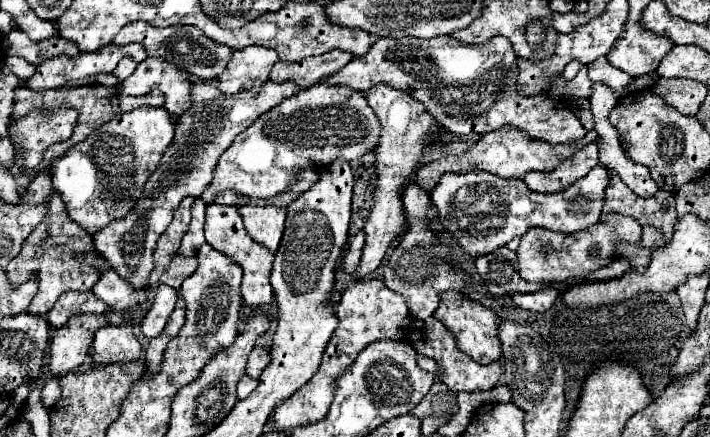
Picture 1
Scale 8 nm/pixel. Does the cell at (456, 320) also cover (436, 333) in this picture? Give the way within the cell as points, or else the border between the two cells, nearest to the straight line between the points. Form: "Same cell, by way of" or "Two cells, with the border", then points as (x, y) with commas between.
Two cells, with the border (433, 315), (453, 334), (461, 352), (470, 356), (475, 362), (489, 365), (500, 361)

